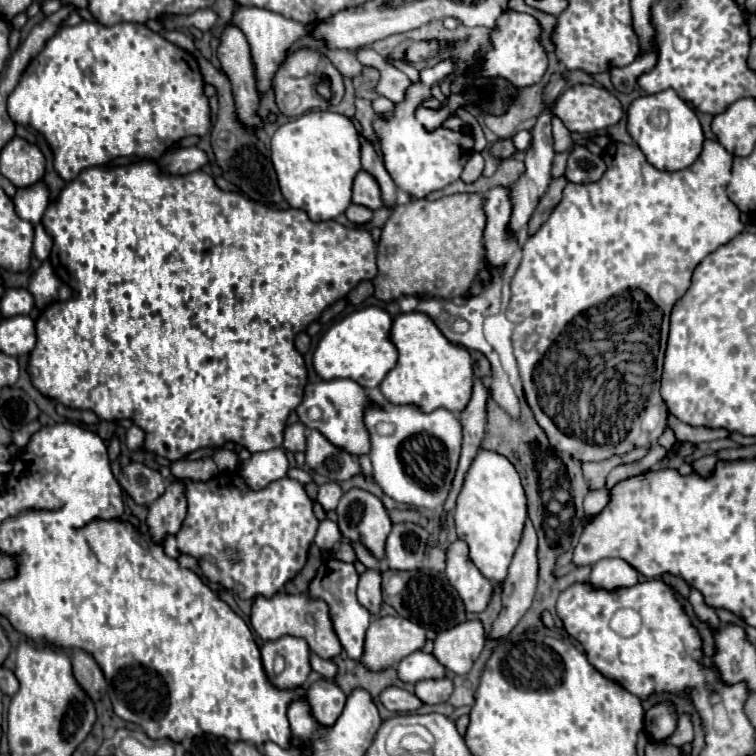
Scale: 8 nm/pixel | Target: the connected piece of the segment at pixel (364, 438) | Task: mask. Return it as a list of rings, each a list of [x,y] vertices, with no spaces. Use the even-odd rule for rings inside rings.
[[[320,380],[304,388],[304,398],[302,398],[302,404],[296,408],[296,414],[304,426],[322,432],[336,448],[342,448],[352,456],[362,456],[370,452],[370,432],[364,424],[364,410],[370,406],[372,406],[372,400],[364,392],[364,388],[354,380],[330,380],[330,382]],[[312,406],[318,406],[322,410],[320,420],[308,418],[308,410]]]

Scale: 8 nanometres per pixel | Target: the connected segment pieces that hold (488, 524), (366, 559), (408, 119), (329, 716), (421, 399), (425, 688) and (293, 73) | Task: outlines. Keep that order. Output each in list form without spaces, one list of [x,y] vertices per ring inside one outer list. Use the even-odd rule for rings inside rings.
[[[480,450],[466,472],[462,490],[456,498],[454,524],[460,540],[468,544],[468,556],[484,578],[502,582],[508,574],[514,550],[520,542],[526,520],[526,496],[516,468],[496,452]]]
[[[354,544],[354,550],[356,550],[356,556],[358,556],[358,560],[366,566],[366,568],[374,568],[374,570],[386,570],[386,564],[382,562],[382,560],[376,560],[362,544]]]
[[[440,62],[434,68],[426,68],[420,72],[420,84],[412,84],[406,92],[406,100],[396,104],[394,118],[382,120],[378,118],[374,122],[376,132],[380,134],[380,146],[384,152],[384,166],[396,186],[400,190],[410,192],[414,198],[424,198],[426,194],[434,190],[442,190],[444,186],[456,182],[462,174],[464,162],[474,152],[474,140],[472,134],[462,132],[450,132],[446,128],[438,128],[438,132],[426,132],[420,124],[414,122],[414,108],[420,106],[420,100],[430,96],[430,84],[436,84],[438,80],[446,78],[448,72],[452,72],[452,62]]]
[[[316,680],[308,690],[306,690],[306,698],[312,706],[314,716],[318,718],[318,722],[322,724],[332,724],[346,702],[346,694],[338,688],[338,684],[334,684],[332,680]]]
[[[422,312],[398,314],[392,322],[390,340],[398,350],[398,362],[380,384],[380,392],[388,402],[412,404],[422,412],[432,412],[436,408],[460,412],[468,404],[474,386],[470,354],[466,348],[450,344],[432,318]]]
[[[444,676],[444,678],[432,678],[432,680],[420,680],[416,684],[416,696],[424,702],[424,704],[440,704],[446,702],[452,694],[454,686],[452,686],[452,678]]]
[[[298,50],[292,56],[288,56],[278,68],[274,76],[274,90],[276,90],[276,102],[280,112],[296,118],[308,110],[328,110],[340,104],[344,96],[344,82],[342,82],[342,74],[332,66],[332,62],[326,56],[312,50]],[[292,96],[298,96],[296,108]]]

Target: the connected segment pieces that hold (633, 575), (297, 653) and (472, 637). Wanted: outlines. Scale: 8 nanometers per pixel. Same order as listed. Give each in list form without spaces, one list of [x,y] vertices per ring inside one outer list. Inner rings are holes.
[[[604,558],[592,566],[592,574],[588,578],[592,588],[600,590],[618,590],[618,588],[632,588],[638,584],[638,572],[618,558]]]
[[[282,636],[274,642],[266,642],[262,646],[260,654],[262,654],[262,664],[268,674],[268,680],[280,690],[300,688],[312,670],[310,662],[308,662],[310,650],[302,638]],[[276,656],[284,656],[284,660],[286,660],[286,668],[278,676],[272,672],[272,662]]]
[[[466,620],[434,640],[434,658],[452,674],[468,674],[474,660],[480,656],[486,634],[480,620]]]

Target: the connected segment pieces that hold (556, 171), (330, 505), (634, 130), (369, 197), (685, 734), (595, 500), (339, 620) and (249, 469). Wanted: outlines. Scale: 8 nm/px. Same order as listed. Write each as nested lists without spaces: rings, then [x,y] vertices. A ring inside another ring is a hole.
[[[569,152],[556,153],[551,169],[551,178],[558,178],[565,172]]]
[[[326,482],[318,490],[318,502],[324,508],[324,512],[336,510],[340,498],[342,498],[342,488],[336,482]]]
[[[664,90],[651,96],[636,98],[626,112],[626,128],[634,142],[644,152],[646,160],[658,170],[684,170],[700,154],[704,134],[696,118],[696,112],[678,98],[674,90]]]
[[[360,170],[354,178],[354,188],[352,188],[352,202],[354,204],[362,204],[370,210],[380,208],[382,202],[382,194],[380,194],[380,186],[374,180],[374,176],[370,176],[366,170]]]
[[[683,714],[679,717],[676,732],[674,732],[666,742],[668,742],[668,744],[674,744],[674,746],[682,746],[682,744],[686,744],[686,742],[692,742],[692,738],[694,738],[692,718],[689,714]]]
[[[600,488],[600,490],[588,490],[586,494],[586,500],[584,500],[584,510],[588,516],[592,514],[598,514],[604,504],[608,500],[608,488]]]
[[[330,558],[330,568],[324,570],[322,578],[314,576],[308,584],[308,596],[312,600],[324,600],[328,604],[334,632],[336,632],[342,648],[348,652],[348,656],[352,660],[358,660],[362,656],[364,634],[372,620],[370,612],[366,612],[366,608],[360,606],[360,602],[356,600],[356,584],[358,584],[358,572],[356,572],[354,564],[348,564],[348,562],[342,562],[336,558]]]
[[[272,448],[268,452],[256,452],[246,462],[242,462],[240,476],[250,484],[250,488],[258,490],[268,486],[274,480],[286,476],[288,458],[282,448]]]

